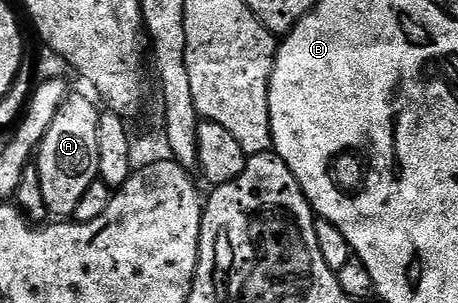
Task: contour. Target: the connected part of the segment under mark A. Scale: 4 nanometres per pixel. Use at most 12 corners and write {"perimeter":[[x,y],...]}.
{"perimeter":[[69,95],[34,160],[56,218],[98,178],[97,101]]}

